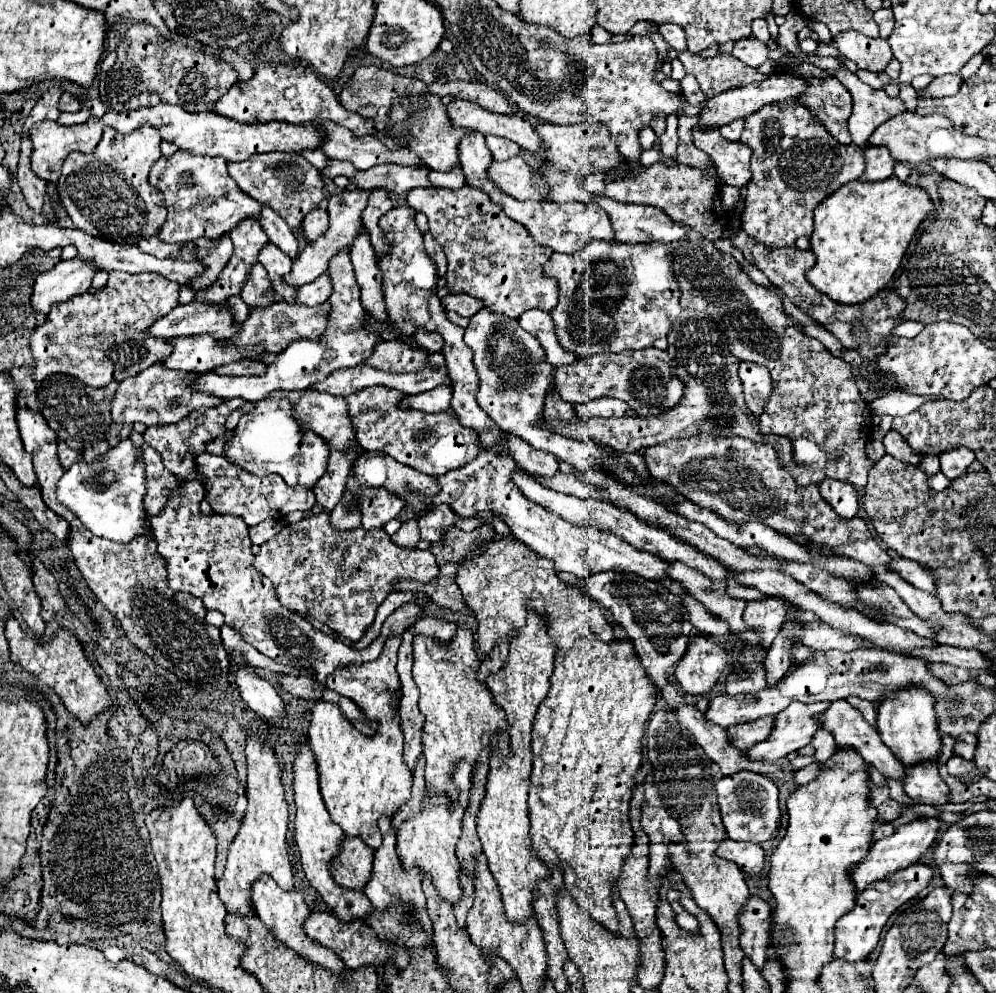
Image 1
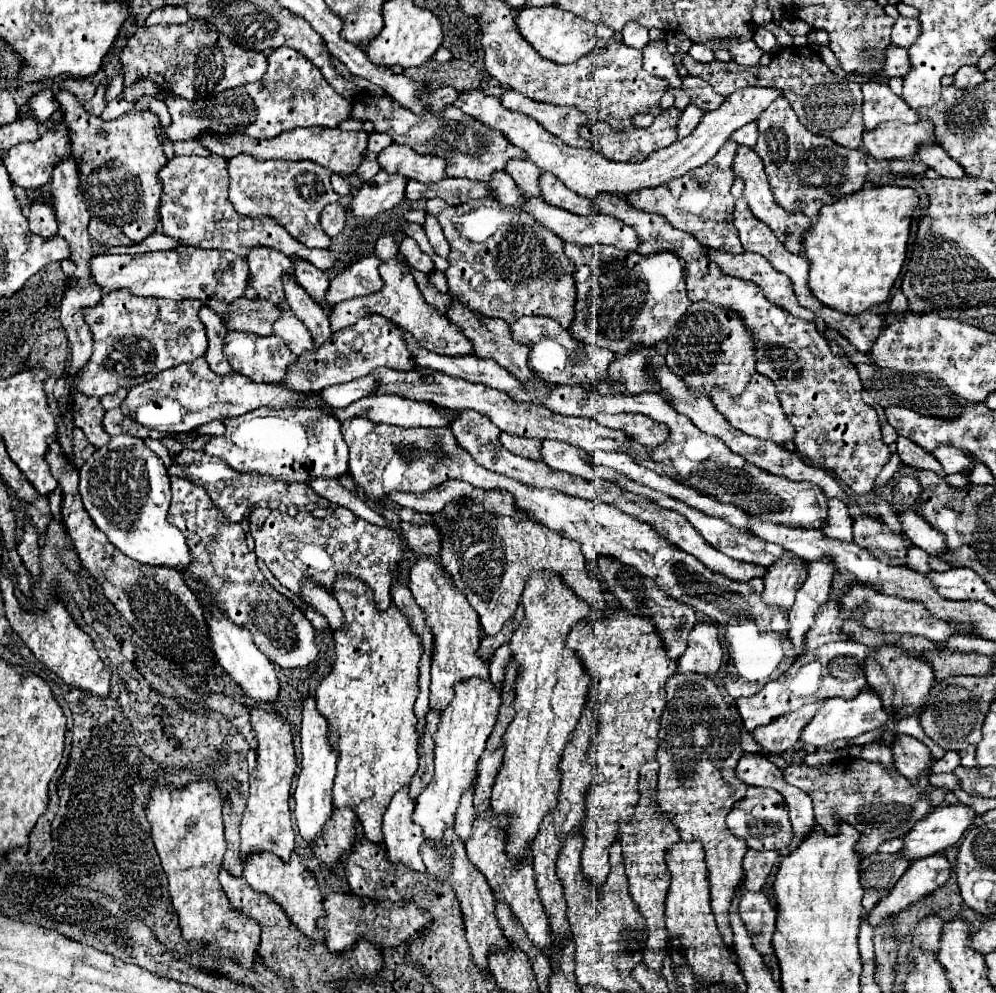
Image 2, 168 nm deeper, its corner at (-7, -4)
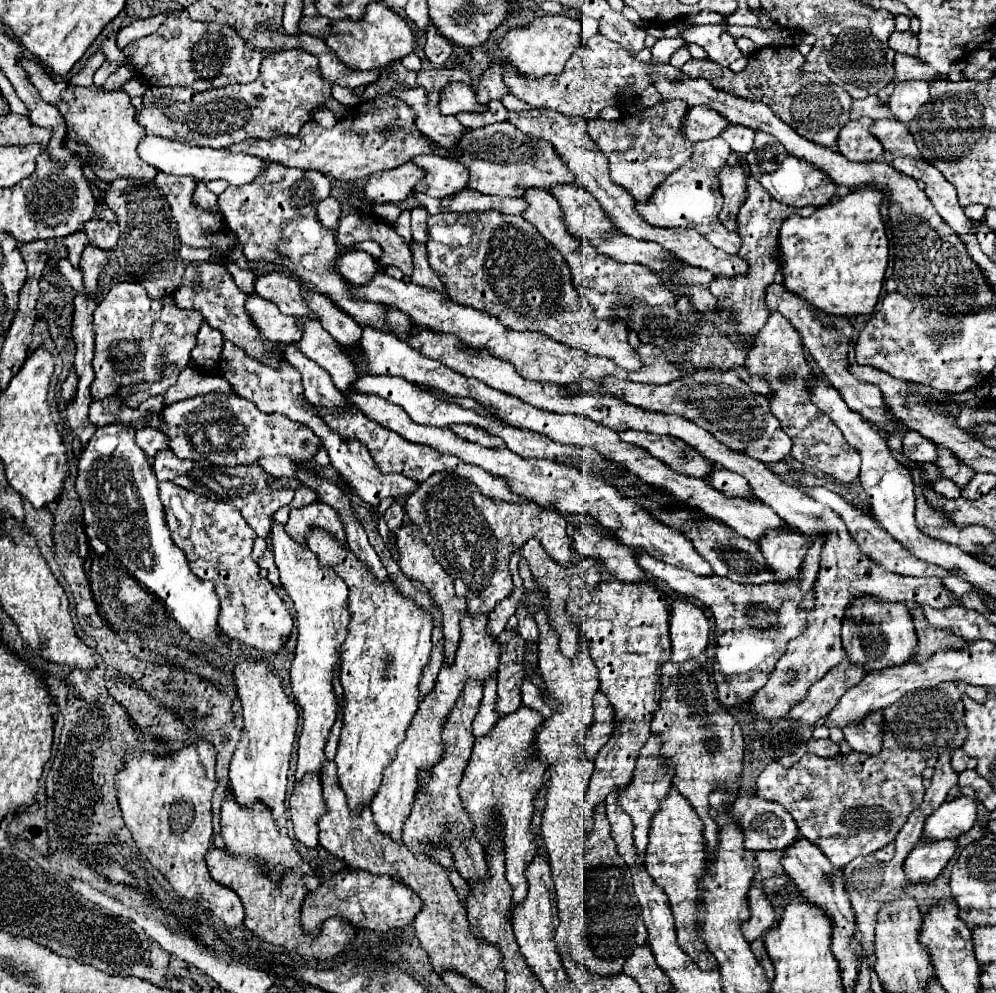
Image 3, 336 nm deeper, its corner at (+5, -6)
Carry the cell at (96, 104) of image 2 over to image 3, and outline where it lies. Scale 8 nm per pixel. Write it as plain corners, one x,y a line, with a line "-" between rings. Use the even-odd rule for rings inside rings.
105,61
103,65
96,71
94,78
93,78
93,84
100,88
103,87
104,82
106,79
118,68
116,64
112,65
110,62

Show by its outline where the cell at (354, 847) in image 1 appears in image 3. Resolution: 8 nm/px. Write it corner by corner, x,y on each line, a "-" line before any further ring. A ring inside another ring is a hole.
312,776
312,780
304,780
304,784
296,786
290,798
290,818
294,824
294,836
306,846
318,846
318,820
328,812
322,786

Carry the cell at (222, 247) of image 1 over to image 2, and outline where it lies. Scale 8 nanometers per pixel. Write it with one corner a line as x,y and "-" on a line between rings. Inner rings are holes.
182,246
178,250
148,252
136,256
102,254
92,258
90,270
94,282
102,290
128,288
136,296
170,298
176,302
196,298
220,316
228,314
228,306
236,298
242,298
248,286
248,262
244,258
238,258
236,254
222,250
200,250
194,246

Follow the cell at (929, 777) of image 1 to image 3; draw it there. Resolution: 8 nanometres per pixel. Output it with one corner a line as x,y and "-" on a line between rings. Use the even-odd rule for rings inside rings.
868,716
868,724
864,724
864,728
844,728
844,738
852,750
878,756
884,736
882,730
884,716

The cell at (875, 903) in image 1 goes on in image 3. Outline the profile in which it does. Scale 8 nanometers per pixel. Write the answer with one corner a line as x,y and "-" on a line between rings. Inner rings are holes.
942,840
938,844
918,842
904,862
904,874
912,884
932,882
956,852
956,840

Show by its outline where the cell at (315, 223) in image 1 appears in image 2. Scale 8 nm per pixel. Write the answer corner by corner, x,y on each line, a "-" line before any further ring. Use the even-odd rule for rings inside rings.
340,202
330,204
328,208
322,210
320,222
322,222
324,232
326,232
330,238
334,238
334,236
340,234
342,228
346,226
346,208
344,208

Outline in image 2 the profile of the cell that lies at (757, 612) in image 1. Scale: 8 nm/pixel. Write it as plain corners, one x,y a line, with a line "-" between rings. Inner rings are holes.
788,552
788,558
774,562
764,574
762,602
776,604
780,608
792,608
798,588
804,584
808,572
804,562
796,562
796,556

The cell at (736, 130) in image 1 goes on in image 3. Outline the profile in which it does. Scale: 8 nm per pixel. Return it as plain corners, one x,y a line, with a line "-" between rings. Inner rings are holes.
730,124
726,130
720,132
720,138
724,138
736,154
744,156
744,154
748,154
752,150
754,132
752,132
752,128
740,128
740,126

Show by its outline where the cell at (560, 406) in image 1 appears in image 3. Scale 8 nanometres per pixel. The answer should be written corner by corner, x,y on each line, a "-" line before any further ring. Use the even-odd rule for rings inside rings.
412,244
412,254
414,254
414,274
412,274
412,282
430,290
438,290
442,294
446,294
444,284
438,280
436,272
430,268
428,258
426,258
426,248
420,244

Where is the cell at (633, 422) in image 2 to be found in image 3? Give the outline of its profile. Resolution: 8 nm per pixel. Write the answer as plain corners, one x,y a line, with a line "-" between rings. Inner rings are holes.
624,430
624,432
618,432
618,436
628,444
636,444
644,448
646,452
650,452
652,456
668,464
678,474
704,478
704,472
708,472
710,460
706,460
694,448
686,446
682,440
674,436
660,436
660,434
650,434
642,430

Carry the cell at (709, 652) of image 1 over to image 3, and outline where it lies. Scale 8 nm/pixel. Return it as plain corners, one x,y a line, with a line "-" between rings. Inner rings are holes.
674,602
670,616
672,662
686,662
698,658
708,644
710,624
702,608
690,602

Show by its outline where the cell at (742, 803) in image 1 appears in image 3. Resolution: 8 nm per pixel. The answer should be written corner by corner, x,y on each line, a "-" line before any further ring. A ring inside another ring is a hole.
738,796
732,804
732,818
740,826
744,834
744,848
748,850
782,850
792,844
796,836
800,836
796,822
786,812
786,808
782,808
778,802
770,802
758,796

